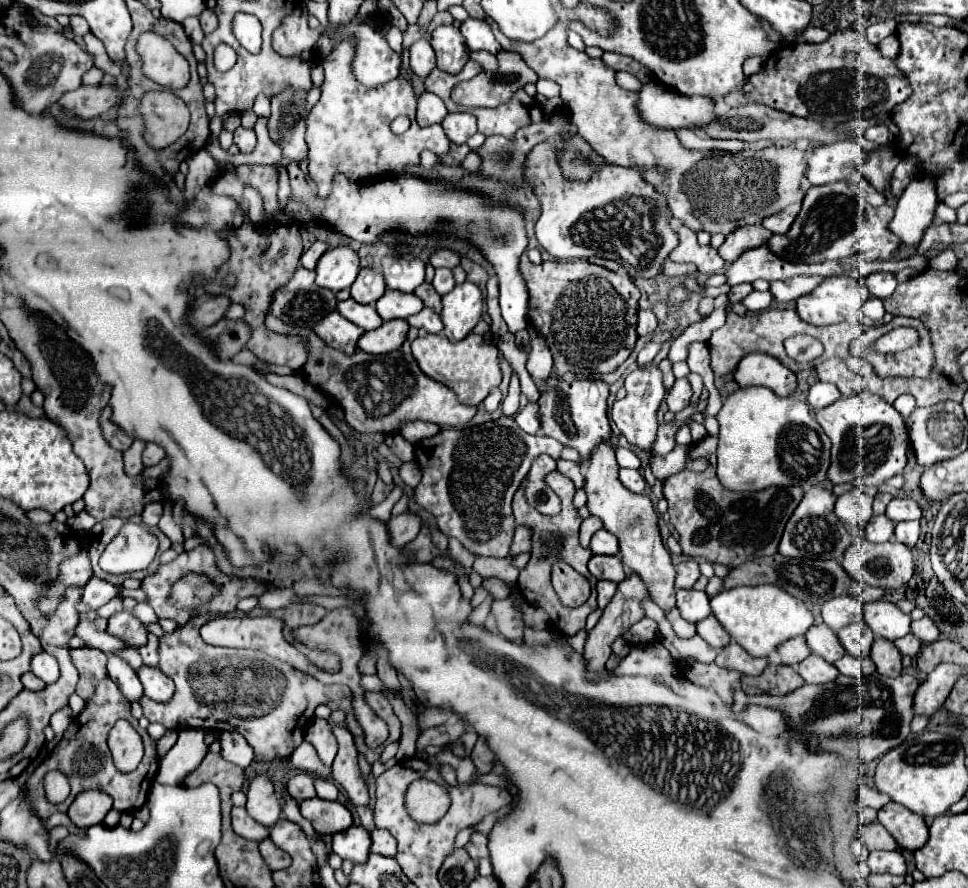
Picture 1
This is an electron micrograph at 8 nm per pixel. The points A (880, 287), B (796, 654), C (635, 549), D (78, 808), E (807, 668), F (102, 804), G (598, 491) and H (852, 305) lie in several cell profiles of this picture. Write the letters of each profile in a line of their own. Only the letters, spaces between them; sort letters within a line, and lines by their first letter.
A
B
C G
D F
E
H

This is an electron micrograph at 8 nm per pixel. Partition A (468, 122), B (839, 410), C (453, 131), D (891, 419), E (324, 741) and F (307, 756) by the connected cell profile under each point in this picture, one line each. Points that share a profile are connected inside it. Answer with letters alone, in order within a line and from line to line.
A C
B D
E
F

